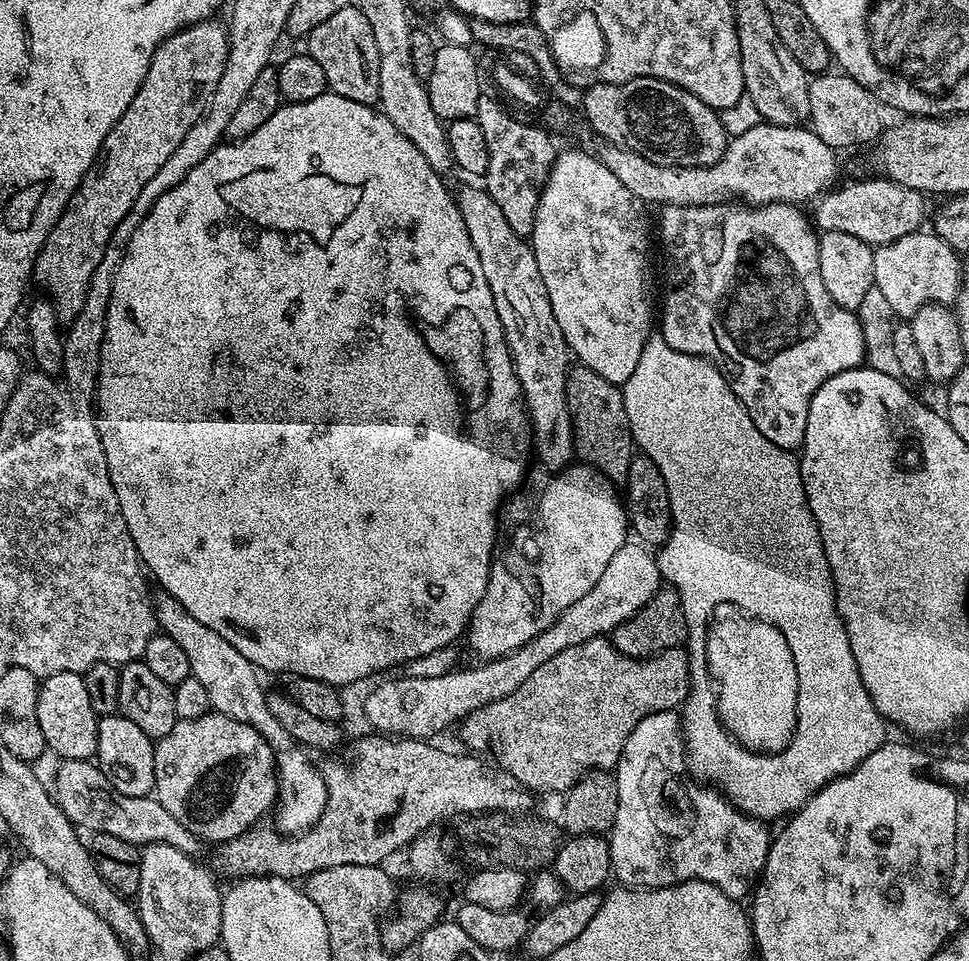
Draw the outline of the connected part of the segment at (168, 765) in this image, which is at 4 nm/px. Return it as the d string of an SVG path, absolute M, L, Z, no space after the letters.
M215 711L202 718L177 720L174 730L154 744L154 795L190 834L209 845L219 846L259 825L277 803L275 754L266 738L246 722L235 721Z

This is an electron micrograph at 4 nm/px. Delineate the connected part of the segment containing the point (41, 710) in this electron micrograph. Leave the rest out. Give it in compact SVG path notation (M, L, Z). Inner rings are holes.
M59 672L40 680L38 690L38 726L42 726L42 738L49 753L55 754L61 761L91 761L98 746L98 717L94 706L90 706L90 693L86 691L86 682L79 672Z

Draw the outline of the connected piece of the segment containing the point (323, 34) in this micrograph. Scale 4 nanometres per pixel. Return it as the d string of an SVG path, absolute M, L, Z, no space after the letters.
M343 8L338 10L338 14L330 14L326 22L318 22L318 26L308 33L306 43L307 55L322 66L331 92L350 98L350 102L375 105L379 101L378 45L374 42L374 33L370 31L370 22L366 22L366 14L362 14L360 8Z

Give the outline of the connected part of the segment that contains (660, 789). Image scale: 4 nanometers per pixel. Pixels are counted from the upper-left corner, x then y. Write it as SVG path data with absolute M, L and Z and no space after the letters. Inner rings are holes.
M659 712L650 714L650 718L642 718L634 730L630 730L630 738L626 738L626 746L620 755L620 761L616 764L614 775L618 782L618 810L614 818L614 826L607 837L610 846L610 858L612 859L612 876L615 877L623 887L626 888L662 888L675 884L685 883L687 880L701 880L712 883L723 894L735 901L743 901L753 891L754 885L759 881L763 871L764 863L768 857L768 846L770 843L770 832L767 832L765 825L759 820L752 819L746 813L740 812L728 801L715 787L705 786L700 782L687 784L686 777L686 753L684 751L684 733L680 726L680 717L676 712Z

